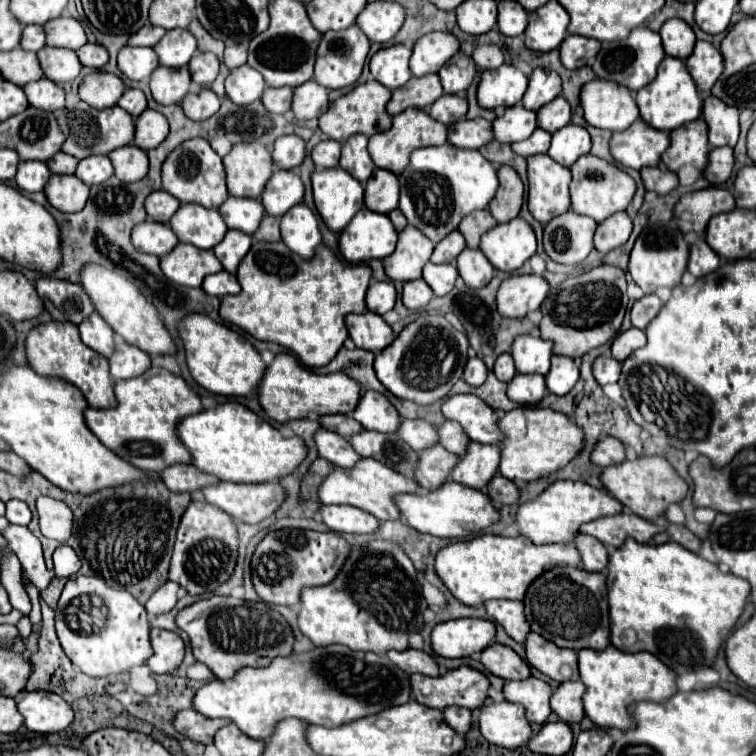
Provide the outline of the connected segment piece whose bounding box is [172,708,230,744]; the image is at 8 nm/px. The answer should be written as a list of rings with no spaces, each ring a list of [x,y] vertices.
[[[188,708],[188,710],[180,710],[174,714],[174,730],[194,742],[200,744],[212,744],[212,738],[216,734],[218,728],[230,724],[230,720],[210,720],[210,718],[202,718],[196,710]]]

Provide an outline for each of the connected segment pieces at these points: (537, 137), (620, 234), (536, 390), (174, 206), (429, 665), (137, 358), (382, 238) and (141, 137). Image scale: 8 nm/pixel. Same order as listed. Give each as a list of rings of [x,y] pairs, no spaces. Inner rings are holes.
[[[536,128],[530,138],[512,144],[512,150],[516,154],[524,156],[524,158],[534,156],[534,154],[542,154],[542,152],[548,152],[548,148],[550,148],[550,134],[546,130],[542,130],[542,128]]]
[[[626,212],[612,214],[604,222],[598,224],[596,234],[594,234],[594,246],[600,254],[608,254],[614,248],[620,248],[628,242],[632,232],[632,220],[628,218]]]
[[[518,374],[508,384],[508,398],[520,406],[536,406],[546,394],[546,382],[540,374]]]
[[[156,190],[146,198],[146,212],[156,222],[168,224],[178,208],[180,208],[180,202],[164,190]]]
[[[408,648],[404,652],[390,650],[390,652],[386,652],[386,656],[390,662],[394,662],[406,674],[414,674],[414,672],[420,672],[426,676],[438,676],[440,674],[440,668],[434,662],[434,658],[422,650],[414,650],[414,648]]]
[[[116,336],[116,350],[110,356],[110,376],[112,380],[126,380],[136,378],[138,374],[144,374],[150,368],[150,356],[136,346],[124,342],[120,336]]]
[[[360,210],[346,230],[340,232],[340,254],[352,262],[366,262],[372,258],[386,258],[394,252],[398,232],[386,214]]]
[[[144,110],[138,118],[136,118],[136,136],[134,136],[134,144],[142,150],[150,150],[154,146],[160,146],[164,142],[168,134],[168,122],[164,118],[164,114],[156,112],[156,110]]]

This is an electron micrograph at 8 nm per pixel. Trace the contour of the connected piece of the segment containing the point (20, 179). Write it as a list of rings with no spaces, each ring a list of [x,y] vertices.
[[[20,162],[16,172],[16,184],[18,188],[26,192],[40,192],[44,190],[46,182],[50,178],[50,170],[46,162]]]

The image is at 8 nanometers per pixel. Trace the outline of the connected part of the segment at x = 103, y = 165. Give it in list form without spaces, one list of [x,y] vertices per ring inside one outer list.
[[[92,154],[88,158],[82,158],[78,162],[78,170],[76,170],[76,176],[92,186],[92,184],[102,184],[104,180],[108,180],[110,176],[114,174],[112,170],[112,164],[110,164],[110,158],[108,156],[102,156],[102,154]]]

